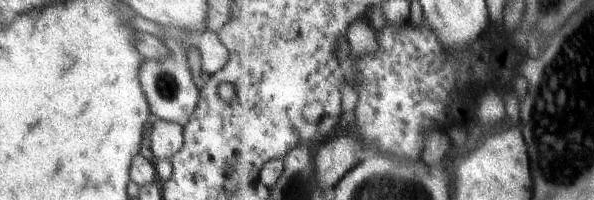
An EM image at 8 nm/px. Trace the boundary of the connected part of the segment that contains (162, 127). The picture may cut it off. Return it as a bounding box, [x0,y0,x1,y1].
[146,119,184,159]

